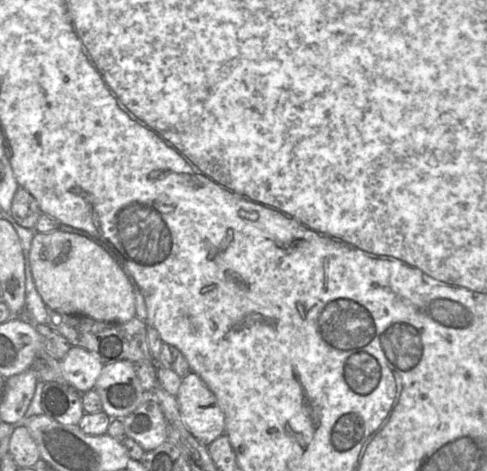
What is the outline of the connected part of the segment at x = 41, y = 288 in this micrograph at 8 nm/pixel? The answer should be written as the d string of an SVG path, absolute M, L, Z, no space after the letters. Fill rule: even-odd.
M61 230L36 232L30 265L37 291L49 309L115 323L125 323L136 316L135 295L122 259L99 238Z

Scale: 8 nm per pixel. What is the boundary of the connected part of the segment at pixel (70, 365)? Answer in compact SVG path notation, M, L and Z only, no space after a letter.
M72 346L67 355L58 361L60 361L61 370L66 383L79 393L84 393L94 388L104 366L96 354L79 346Z

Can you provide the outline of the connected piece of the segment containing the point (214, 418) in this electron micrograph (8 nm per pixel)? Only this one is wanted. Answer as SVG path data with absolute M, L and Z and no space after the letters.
M190 371L175 396L181 419L192 435L208 446L225 433L225 415L202 378Z

